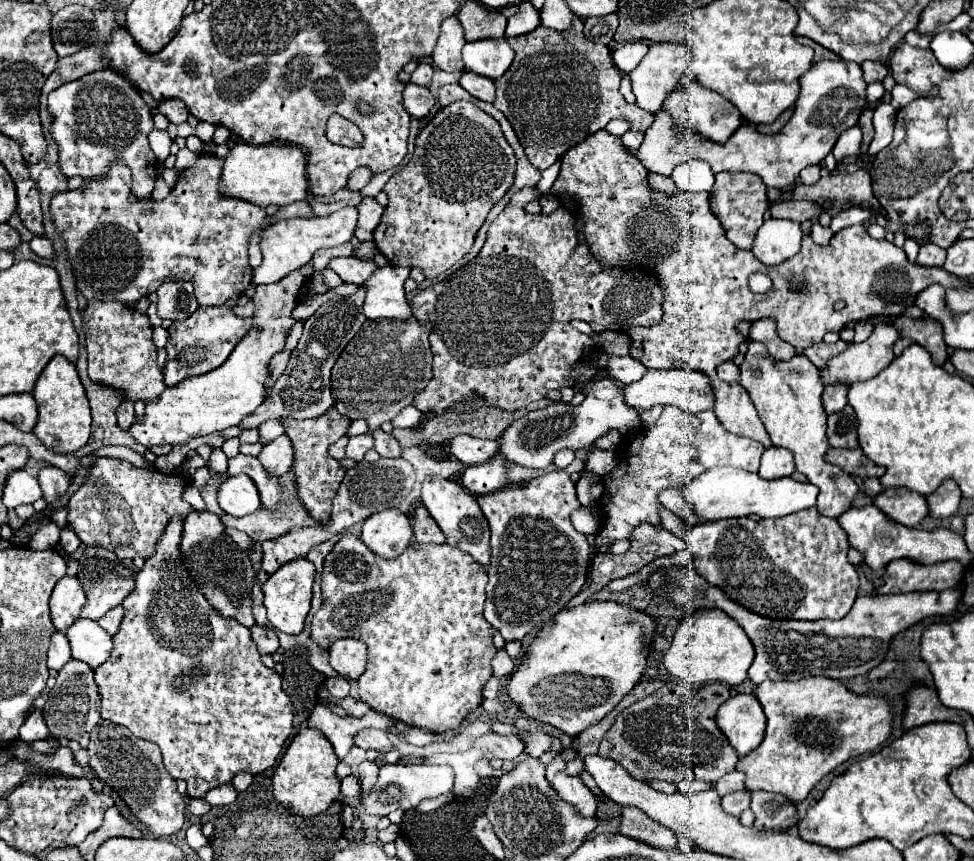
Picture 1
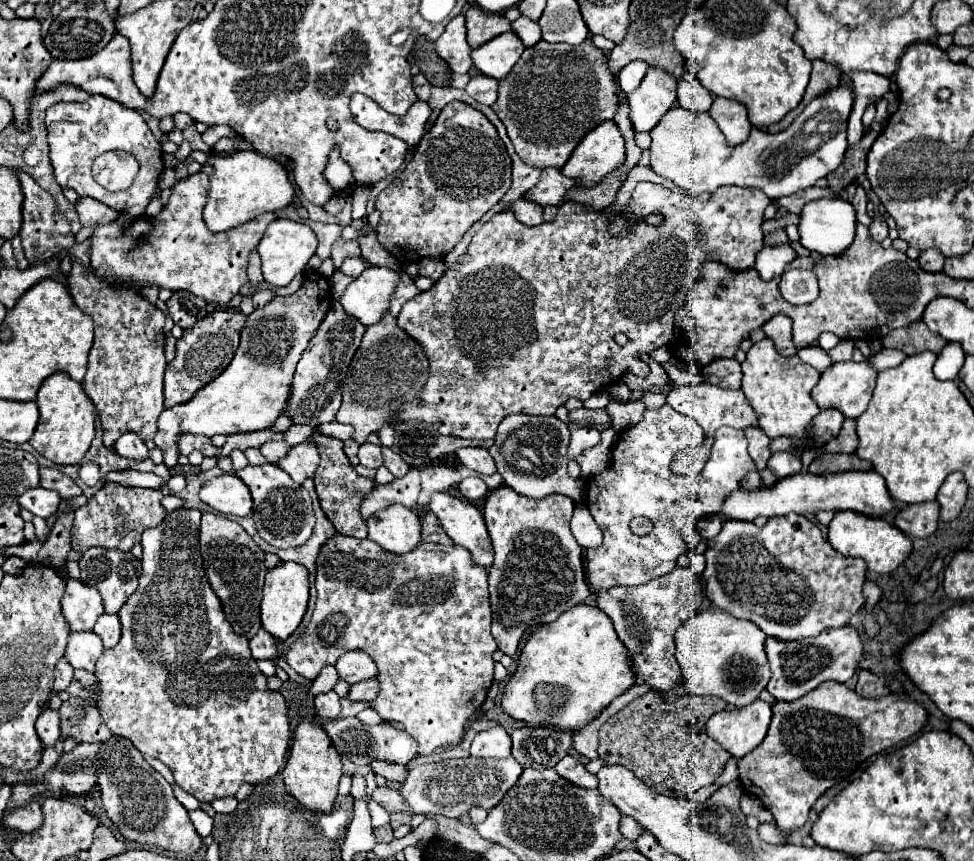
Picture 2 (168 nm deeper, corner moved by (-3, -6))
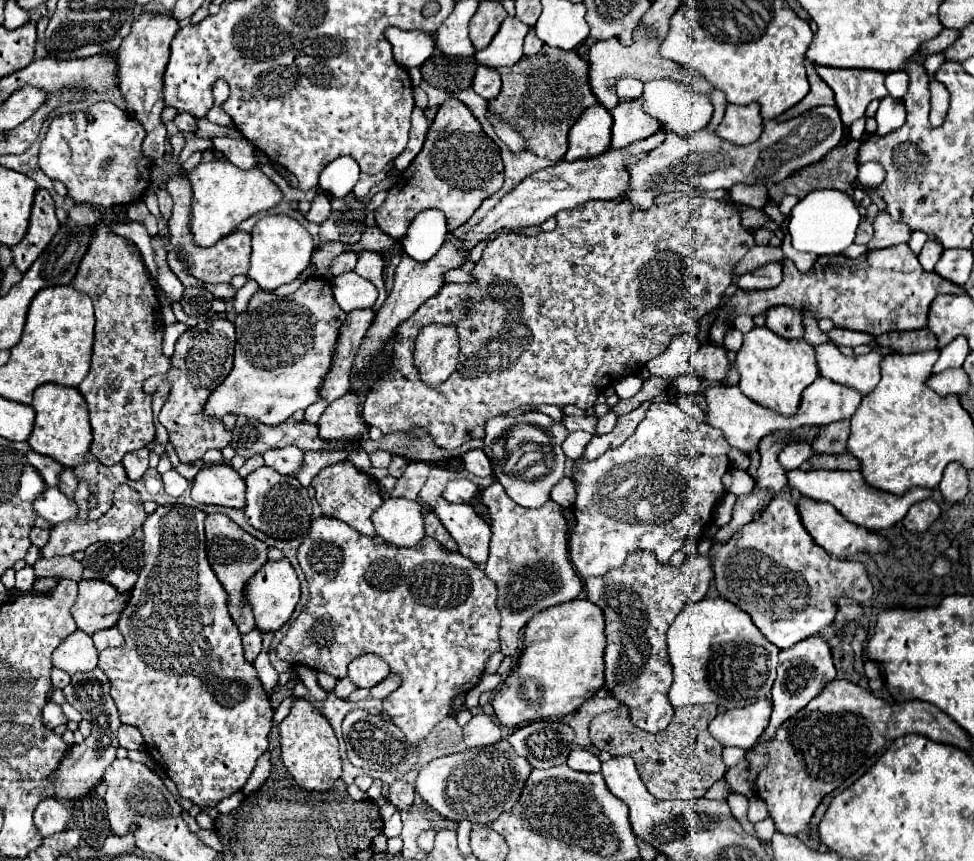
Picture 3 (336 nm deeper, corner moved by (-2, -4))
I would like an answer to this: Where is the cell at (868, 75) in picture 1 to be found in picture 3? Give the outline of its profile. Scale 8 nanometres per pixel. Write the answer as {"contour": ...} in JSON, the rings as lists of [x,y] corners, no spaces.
{"contour":[[[814,66],[818,76],[834,90],[836,106],[844,126],[862,118],[868,104],[888,94],[884,72],[876,70],[844,70],[832,66]]]}

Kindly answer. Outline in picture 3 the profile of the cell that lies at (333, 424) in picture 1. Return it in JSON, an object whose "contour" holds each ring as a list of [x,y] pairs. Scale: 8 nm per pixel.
{"contour":[[[346,460],[346,462],[338,462],[338,464],[332,464],[332,466],[324,468],[318,476],[314,476],[312,486],[316,490],[316,500],[318,500],[320,508],[322,508],[322,514],[338,518],[338,520],[350,524],[360,534],[376,536],[374,524],[370,520],[372,512],[376,508],[380,508],[380,504],[382,504],[382,496],[378,492],[380,488],[378,488],[376,480],[372,480],[368,474],[360,472],[352,462]]]}

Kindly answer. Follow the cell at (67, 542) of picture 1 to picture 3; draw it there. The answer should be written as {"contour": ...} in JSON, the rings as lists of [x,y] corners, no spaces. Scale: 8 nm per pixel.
{"contour":[[[64,468],[62,470],[62,474],[60,474],[60,484],[58,484],[58,488],[66,494],[66,496],[74,496],[74,492],[76,492],[76,486],[78,486],[78,480],[76,480],[76,476],[74,476],[74,470],[72,468]]]}

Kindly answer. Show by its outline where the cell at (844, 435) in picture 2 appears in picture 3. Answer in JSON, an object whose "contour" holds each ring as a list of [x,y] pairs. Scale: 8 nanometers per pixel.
{"contour":[[[838,420],[820,428],[812,440],[812,448],[818,454],[842,454],[846,450],[846,440],[850,436],[850,420]]]}

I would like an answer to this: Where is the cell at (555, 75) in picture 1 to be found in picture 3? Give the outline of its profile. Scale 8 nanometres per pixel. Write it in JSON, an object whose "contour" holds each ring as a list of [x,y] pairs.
{"contour":[[[542,46],[536,56],[520,58],[518,64],[498,68],[498,72],[502,76],[502,92],[488,102],[492,112],[500,114],[526,138],[530,152],[548,160],[562,160],[568,148],[570,126],[588,106],[596,104],[588,84],[588,62],[576,50]]]}

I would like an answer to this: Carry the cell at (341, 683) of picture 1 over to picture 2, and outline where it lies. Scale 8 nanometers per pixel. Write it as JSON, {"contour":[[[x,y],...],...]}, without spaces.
{"contour":[[[365,680],[365,682],[357,682],[357,684],[351,684],[349,686],[349,692],[347,692],[347,698],[349,700],[373,700],[379,692],[379,684],[373,680]]]}

